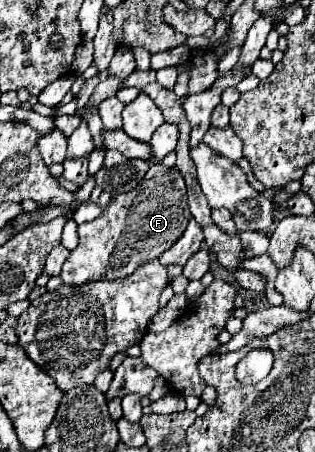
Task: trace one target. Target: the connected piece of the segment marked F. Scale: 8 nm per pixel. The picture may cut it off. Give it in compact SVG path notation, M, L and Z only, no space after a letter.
M151 164L137 188L115 196L101 216L79 226L79 246L67 256L59 276L65 284L127 278L139 266L171 248L183 236L189 218L187 186L181 172L163 164Z

